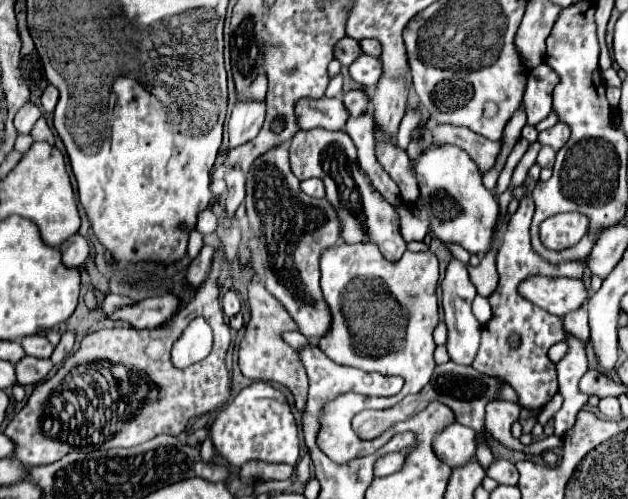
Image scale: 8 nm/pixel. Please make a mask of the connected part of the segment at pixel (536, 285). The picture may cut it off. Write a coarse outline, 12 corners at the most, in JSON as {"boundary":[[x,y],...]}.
{"boundary":[[533,275],[519,295],[565,317],[585,303],[581,279]]}

